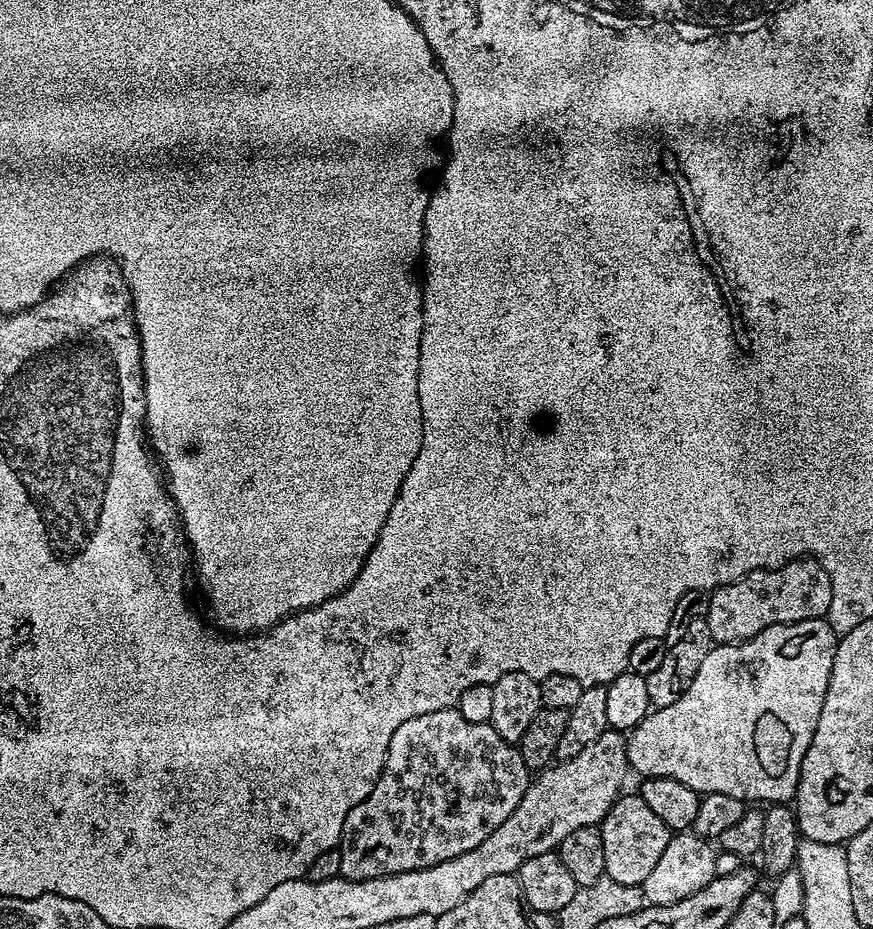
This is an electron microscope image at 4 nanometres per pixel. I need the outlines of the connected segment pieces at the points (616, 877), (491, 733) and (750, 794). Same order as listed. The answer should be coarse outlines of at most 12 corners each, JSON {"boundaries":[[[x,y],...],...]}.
{"boundaries":[[[639,794],[598,827],[605,877],[643,885],[670,829]],[[459,707],[402,722],[340,876],[438,866],[526,794],[519,747]],[[827,619],[716,644],[627,733],[628,767],[795,797],[838,643]]]}

